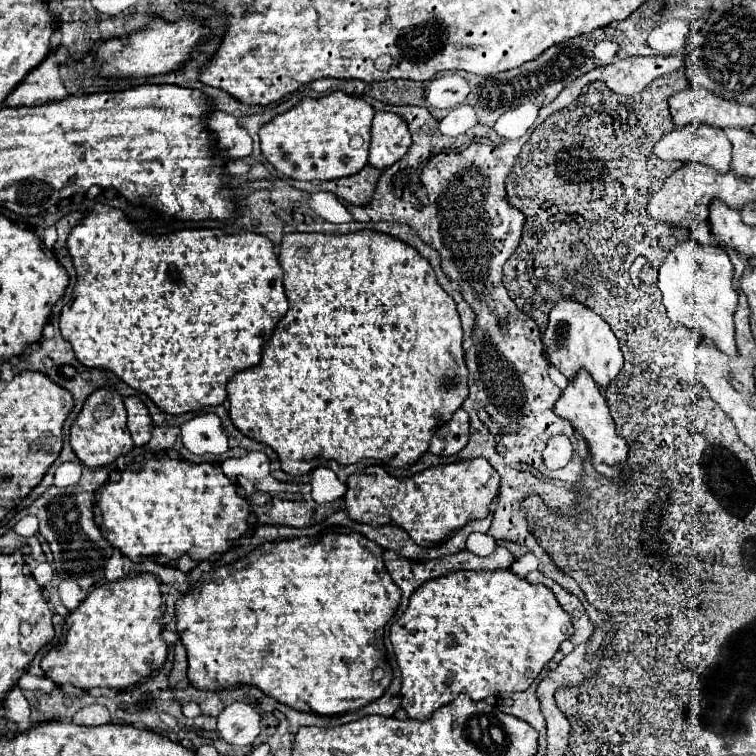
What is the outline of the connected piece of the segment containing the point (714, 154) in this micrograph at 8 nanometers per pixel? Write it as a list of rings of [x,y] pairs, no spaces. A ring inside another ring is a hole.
[[[691,123],[691,125],[685,125],[685,127],[677,127],[675,131],[663,135],[655,147],[653,147],[653,153],[659,157],[659,159],[665,159],[665,161],[683,161],[683,163],[689,163],[689,161],[697,161],[697,163],[705,163],[721,173],[729,171],[731,169],[731,141],[727,139],[725,131],[723,129],[717,129],[717,127],[711,127],[711,125],[701,125],[701,123]]]

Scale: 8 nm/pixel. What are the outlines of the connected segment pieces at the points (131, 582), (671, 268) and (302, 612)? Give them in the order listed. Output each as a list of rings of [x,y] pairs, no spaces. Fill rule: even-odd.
[[[137,573],[133,577],[121,577],[117,581],[105,581],[95,585],[87,599],[79,609],[71,611],[69,627],[65,633],[65,641],[57,643],[43,659],[43,673],[53,679],[57,685],[75,685],[83,691],[107,687],[107,689],[129,689],[141,681],[141,677],[149,677],[153,669],[161,669],[167,657],[167,643],[161,639],[161,605],[163,597],[159,591],[159,581],[151,573]]]
[[[693,239],[677,243],[659,267],[659,289],[669,319],[709,337],[727,355],[735,355],[733,313],[737,307],[737,293],[731,279],[733,265],[727,251],[715,243],[699,245]]]
[[[329,531],[319,537],[265,541],[257,549],[247,553],[245,557],[237,559],[235,563],[203,573],[201,579],[195,583],[195,587],[187,591],[175,605],[177,607],[177,633],[187,649],[191,685],[197,689],[217,691],[217,689],[227,689],[227,687],[247,683],[247,685],[255,685],[263,689],[263,693],[277,699],[279,703],[285,703],[297,711],[319,713],[319,715],[339,715],[347,711],[357,711],[359,707],[365,707],[367,703],[379,699],[393,679],[391,673],[385,673],[389,671],[389,665],[385,663],[383,627],[395,615],[395,609],[401,599],[401,591],[399,587],[395,587],[393,579],[387,575],[381,555],[383,555],[383,549],[377,543],[371,543],[371,539],[367,539],[365,535],[359,535],[357,531]]]

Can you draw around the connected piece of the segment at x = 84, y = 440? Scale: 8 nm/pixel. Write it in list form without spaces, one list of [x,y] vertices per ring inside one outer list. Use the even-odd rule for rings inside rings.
[[[101,387],[99,391],[93,391],[77,419],[73,421],[69,429],[69,441],[71,447],[77,455],[77,459],[87,465],[87,467],[101,467],[113,463],[119,455],[125,455],[133,449],[133,439],[127,429],[127,415],[125,415],[125,405],[123,397],[119,395],[117,389],[111,387]]]

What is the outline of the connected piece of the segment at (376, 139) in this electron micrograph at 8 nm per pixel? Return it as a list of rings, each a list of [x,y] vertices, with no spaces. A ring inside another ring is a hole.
[[[377,111],[371,127],[371,145],[369,145],[369,165],[377,169],[391,167],[399,161],[411,145],[411,133],[407,123],[387,111]]]

